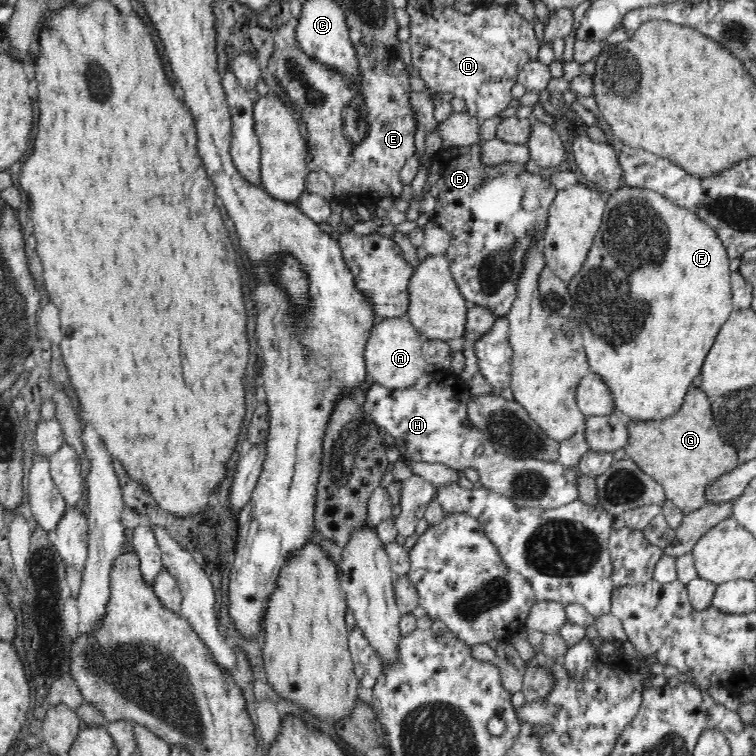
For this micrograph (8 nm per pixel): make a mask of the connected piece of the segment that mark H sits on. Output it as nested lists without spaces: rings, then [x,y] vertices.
[[[445,368],[432,373],[424,373],[410,388],[387,389],[374,383],[365,394],[363,409],[380,429],[384,428],[394,436],[395,454],[411,462],[440,463],[459,472],[465,468],[478,471],[479,481],[484,489],[500,494],[510,500],[516,509],[560,509],[579,499],[577,485],[566,480],[565,467],[556,461],[542,461],[536,458],[516,459],[496,450],[474,423],[468,418],[468,402],[472,395],[467,383],[454,372]]]

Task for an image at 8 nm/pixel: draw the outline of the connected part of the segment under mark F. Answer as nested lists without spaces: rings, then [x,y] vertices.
[[[622,183],[622,186],[606,194],[605,211],[602,224],[593,238],[592,246],[587,254],[582,269],[568,281],[569,293],[573,301],[572,316],[578,321],[582,336],[584,337],[584,350],[588,357],[590,370],[596,372],[604,379],[604,382],[614,397],[614,411],[618,410],[628,416],[629,421],[649,421],[650,419],[666,418],[666,414],[674,414],[678,406],[682,406],[684,396],[688,388],[692,386],[692,380],[700,374],[704,359],[711,349],[720,327],[728,320],[732,306],[731,291],[731,260],[726,251],[726,245],[718,238],[718,233],[698,217],[698,213],[688,207],[682,207],[666,194],[658,193],[646,187],[635,187]]]

